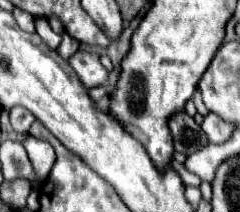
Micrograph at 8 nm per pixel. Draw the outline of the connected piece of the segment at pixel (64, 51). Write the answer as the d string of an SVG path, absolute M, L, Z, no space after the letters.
M66 32L62 36L62 42L57 49L57 53L65 60L68 60L79 48L79 42L71 38Z

